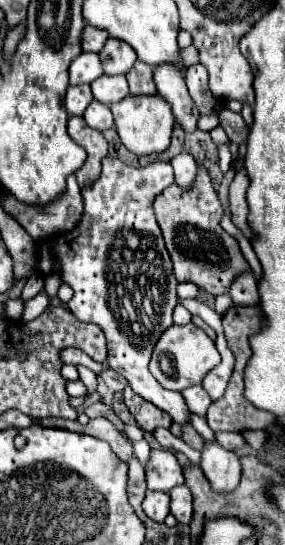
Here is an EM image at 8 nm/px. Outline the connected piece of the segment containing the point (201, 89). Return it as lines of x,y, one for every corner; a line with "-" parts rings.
199,63
189,67
189,71
185,73
185,81
187,81
187,89
201,115
219,113
225,107
221,101
213,99
213,93
209,91
209,83
207,83
209,75
207,75
205,67
201,67

